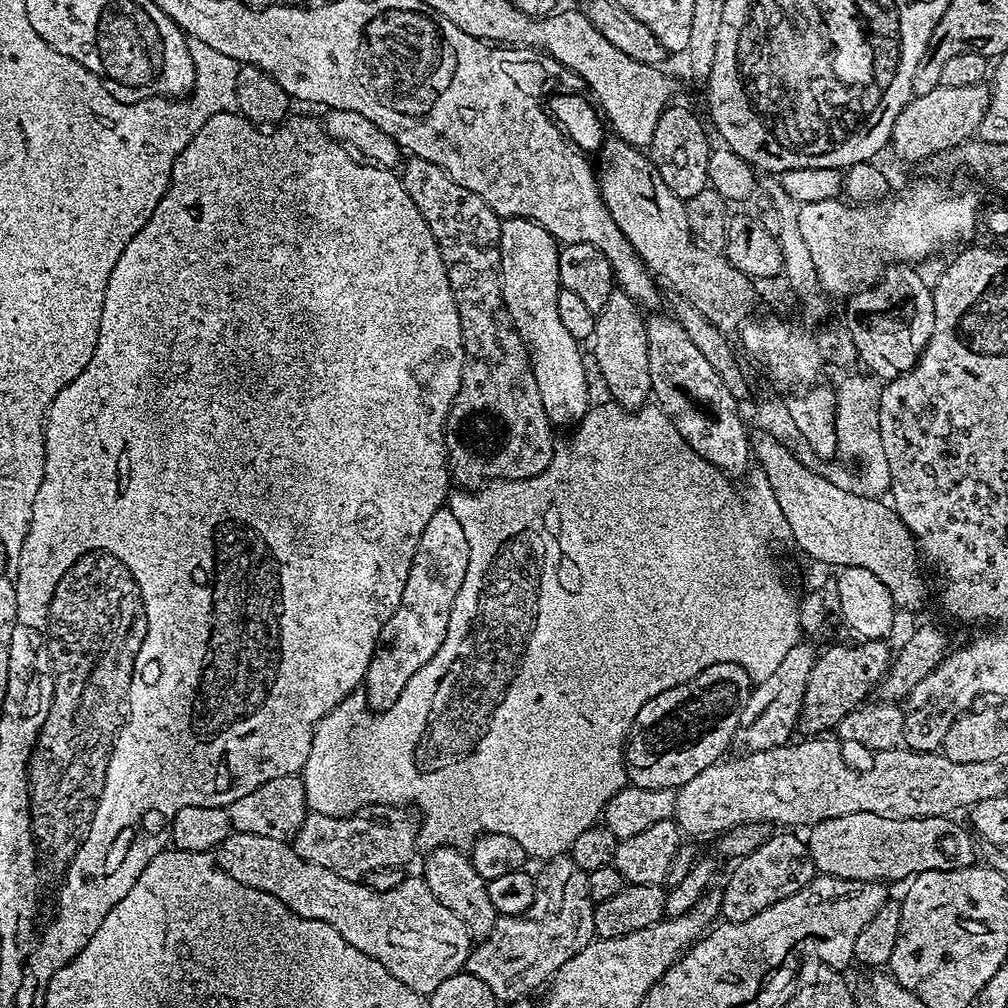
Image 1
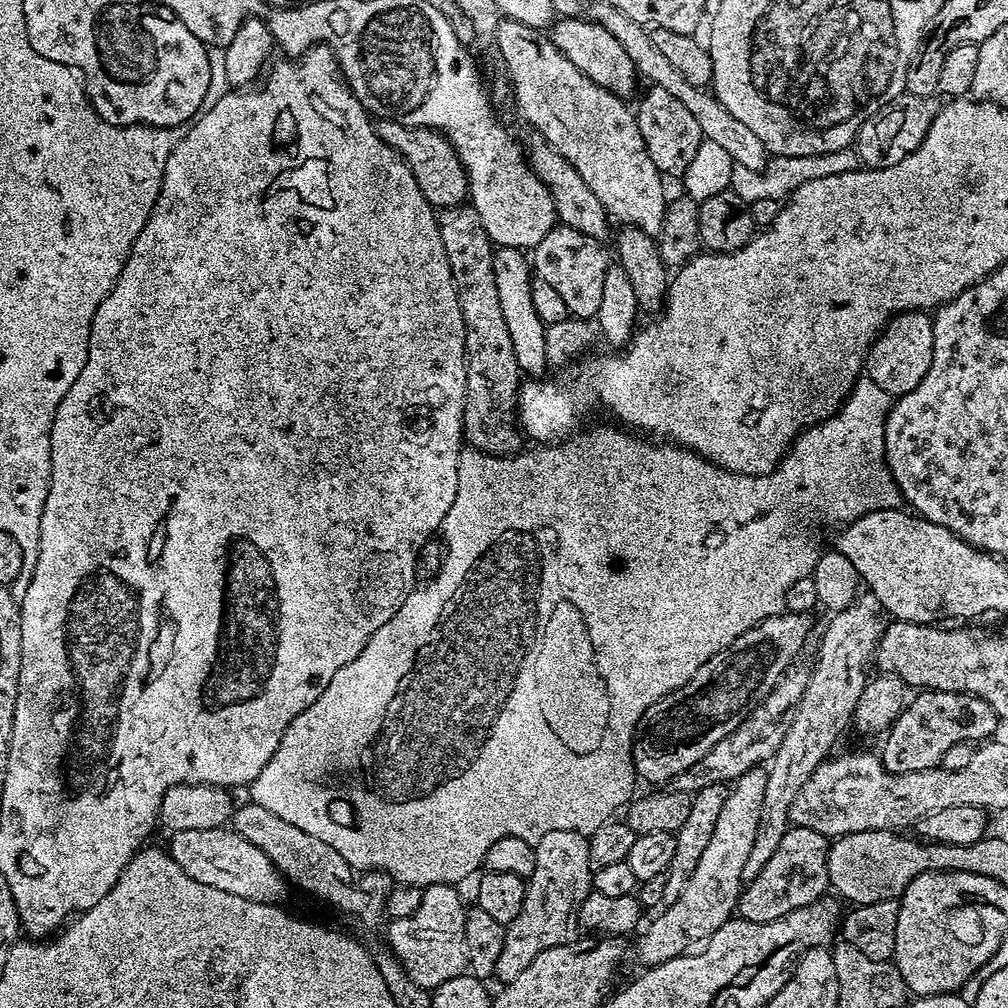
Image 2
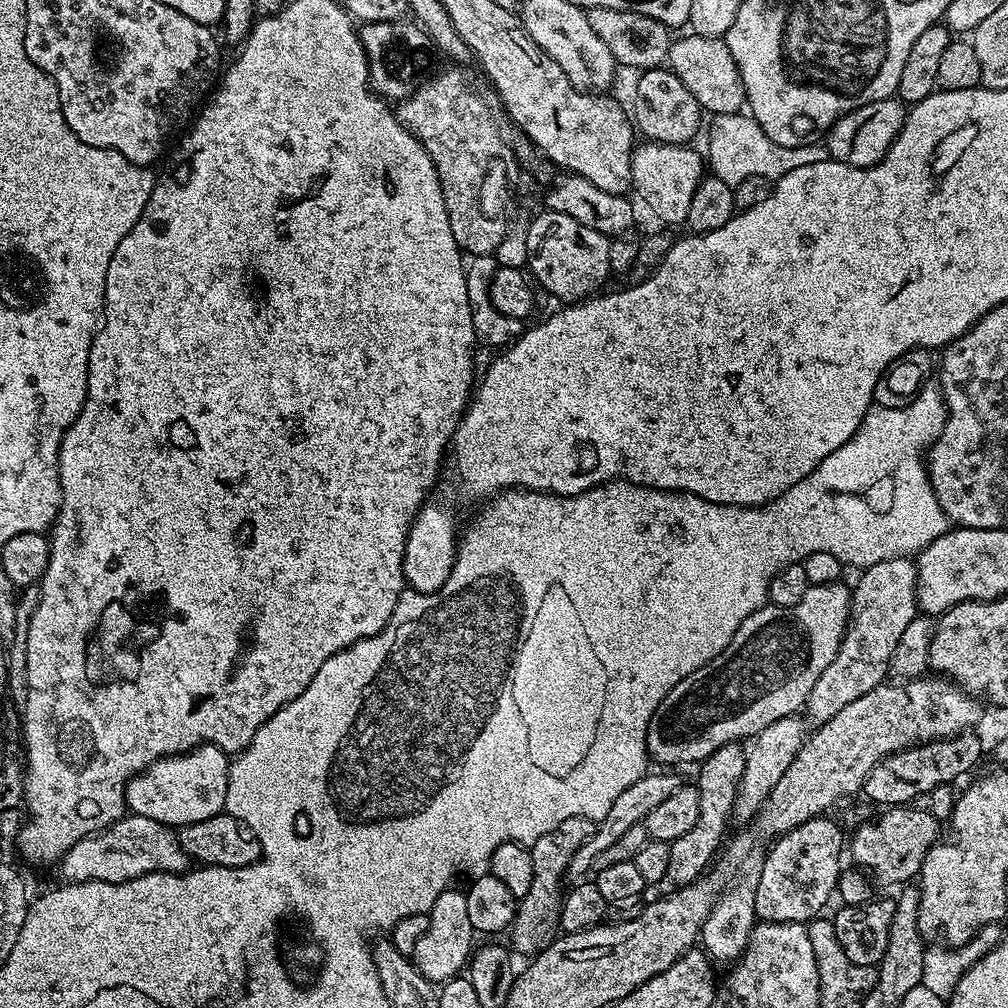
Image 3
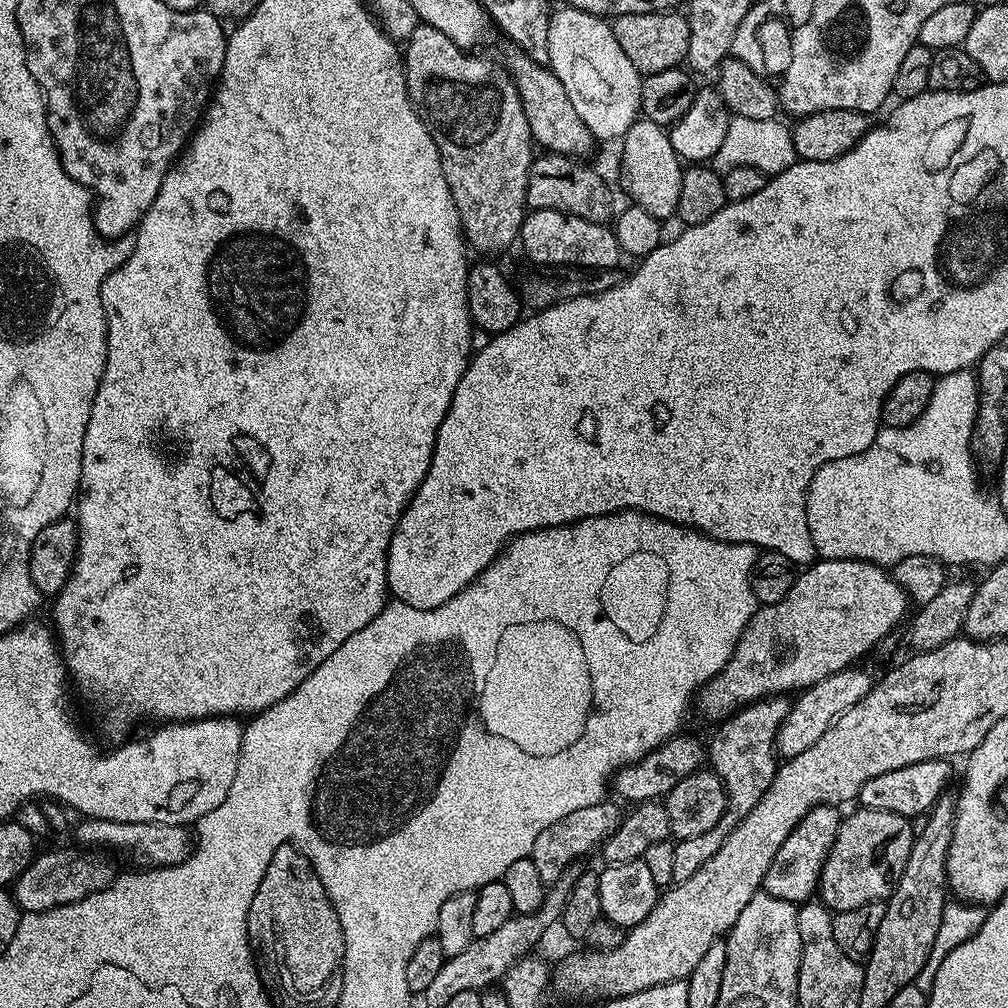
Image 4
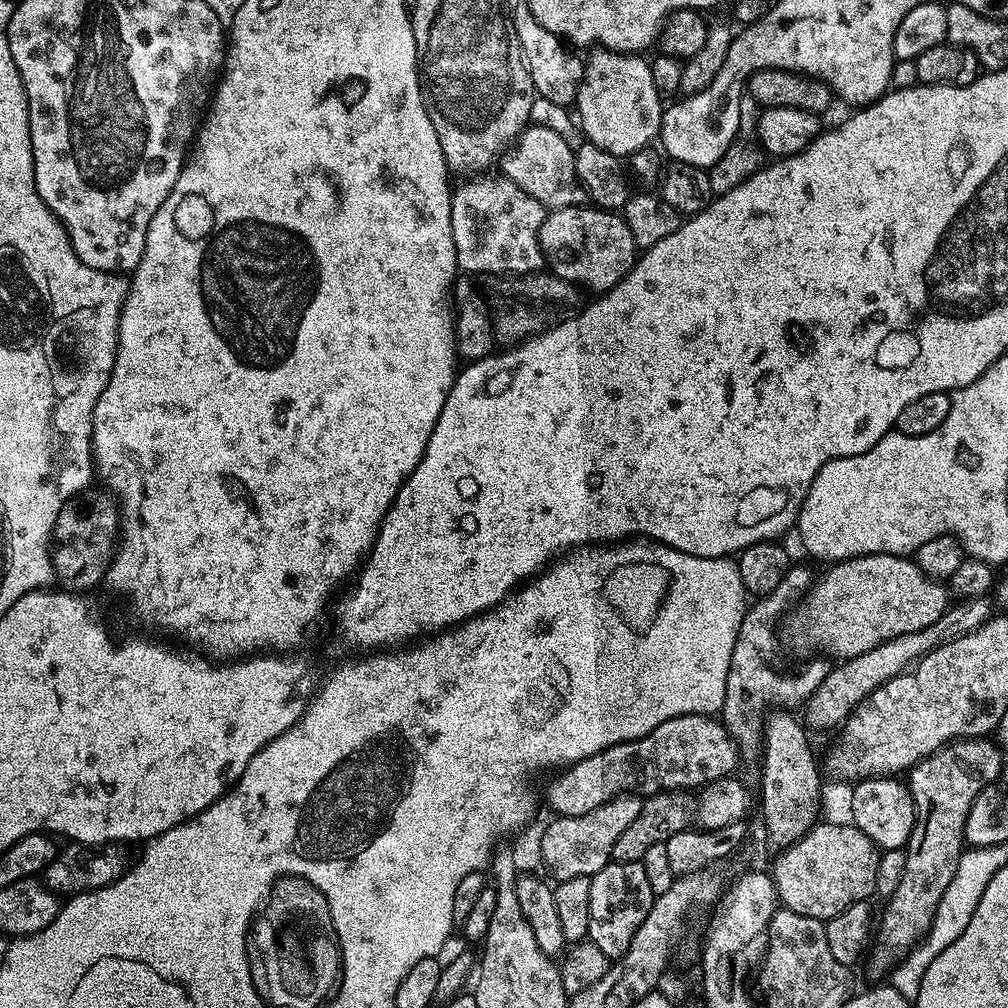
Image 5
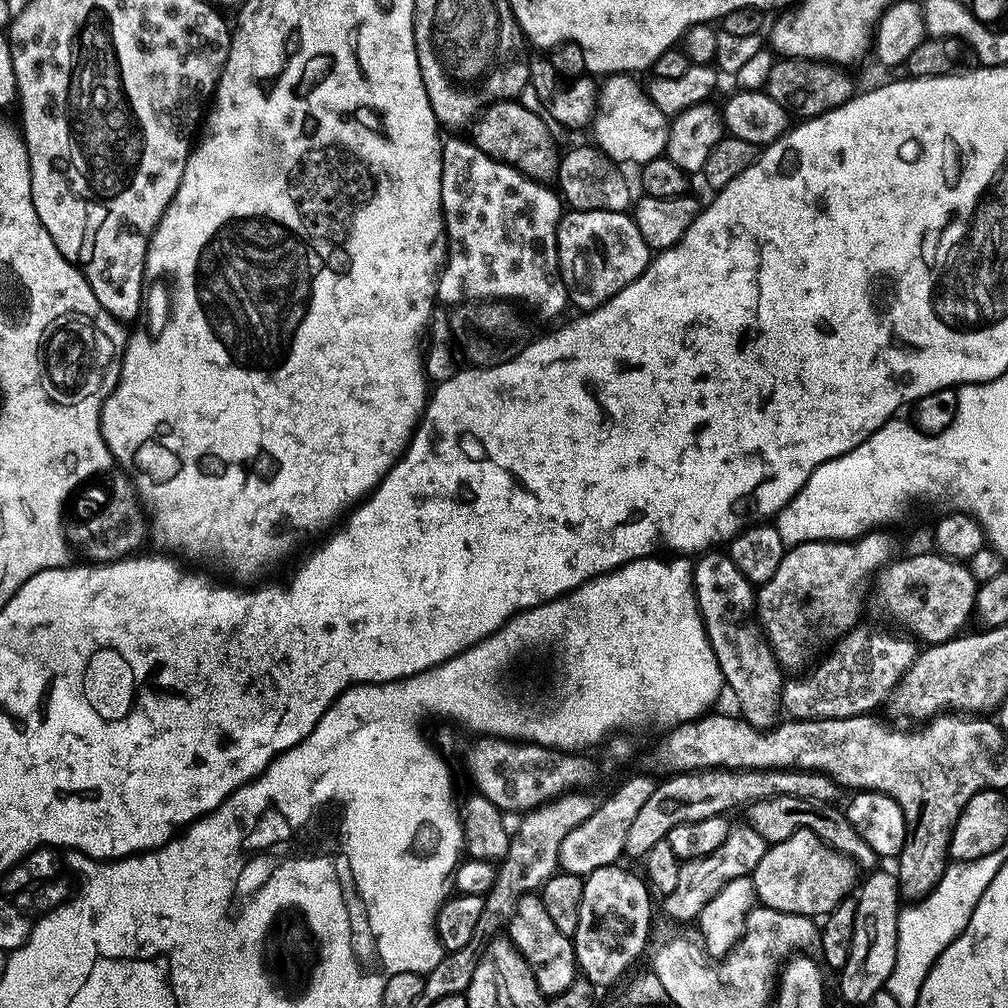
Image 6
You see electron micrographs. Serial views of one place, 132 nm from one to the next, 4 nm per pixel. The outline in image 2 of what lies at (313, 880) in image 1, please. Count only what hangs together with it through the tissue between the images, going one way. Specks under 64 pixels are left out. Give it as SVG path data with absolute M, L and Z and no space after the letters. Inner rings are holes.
M231 827L182 830L171 833L170 839L172 839L172 849L170 848L172 859L178 862L178 866L183 872L190 878L194 878L194 882L202 882L214 890L226 890L230 894L238 894L242 898L250 898L254 902L274 905L279 905L283 901L280 899L287 894L288 888L290 889L289 881L276 869L274 862L270 862L270 858L266 858L266 854L262 854L262 850L258 850L258 846L254 846L254 842L246 842L246 838L233 832ZM429 884L423 889L420 896L420 905L416 908L413 916L404 916L396 920L388 928L388 940L390 951L406 970L406 974L418 986L434 990L442 986L450 978L461 975L465 971L468 959L464 949L464 917L466 915L466 904L460 901L457 889L450 884Z

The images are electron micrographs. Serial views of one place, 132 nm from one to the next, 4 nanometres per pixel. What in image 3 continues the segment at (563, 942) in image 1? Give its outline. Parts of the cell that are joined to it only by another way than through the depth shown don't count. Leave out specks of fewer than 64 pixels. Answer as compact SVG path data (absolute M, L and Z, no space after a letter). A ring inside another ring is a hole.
M575 816L566 819L554 830L547 831L530 846L531 862L534 865L533 883L528 893L517 903L516 917L510 929L510 946L515 953L535 954L547 948L555 939L559 927L560 907L563 904L562 880L565 881L572 856L595 829L595 821Z

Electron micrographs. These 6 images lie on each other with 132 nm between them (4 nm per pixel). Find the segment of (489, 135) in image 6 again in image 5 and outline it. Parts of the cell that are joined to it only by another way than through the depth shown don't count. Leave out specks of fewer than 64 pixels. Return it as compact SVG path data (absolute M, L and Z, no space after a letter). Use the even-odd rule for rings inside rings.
M532 122L515 137L511 148L499 161L499 171L519 188L526 190L530 198L538 198L546 210L575 208L585 203L584 187L576 177L576 154L573 145L568 145L568 140L562 133L555 132L544 124Z

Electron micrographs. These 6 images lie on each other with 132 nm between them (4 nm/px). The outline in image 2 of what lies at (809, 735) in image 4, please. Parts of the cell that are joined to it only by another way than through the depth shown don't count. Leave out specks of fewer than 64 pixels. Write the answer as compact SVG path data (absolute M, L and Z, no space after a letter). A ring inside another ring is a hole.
M758 767L746 770L746 774L731 785L726 802L722 802L722 810L718 813L714 834L702 850L702 858L698 858L698 866L694 866L694 874L690 874L678 901L667 905L662 910L664 912L637 935L636 958L640 965L660 965L693 951L707 943L713 932L733 917L744 885L742 866L746 866L746 858L750 858L750 850L754 847L754 834L758 834L767 781L767 771Z

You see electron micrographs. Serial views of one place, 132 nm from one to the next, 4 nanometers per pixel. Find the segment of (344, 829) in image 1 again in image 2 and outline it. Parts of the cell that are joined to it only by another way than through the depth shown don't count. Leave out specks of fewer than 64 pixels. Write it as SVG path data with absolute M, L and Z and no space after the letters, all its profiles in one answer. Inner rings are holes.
M246 802L233 811L230 827L246 842L254 842L270 862L293 885L308 888L312 896L341 908L348 916L361 920L364 924L376 924L384 916L384 896L375 892L368 884L348 884L352 880L353 865L341 857L337 850L332 849L326 842L311 837L304 830L290 822L276 817L270 810L253 802ZM332 880L332 884L328 884ZM296 883L296 884L295 884Z

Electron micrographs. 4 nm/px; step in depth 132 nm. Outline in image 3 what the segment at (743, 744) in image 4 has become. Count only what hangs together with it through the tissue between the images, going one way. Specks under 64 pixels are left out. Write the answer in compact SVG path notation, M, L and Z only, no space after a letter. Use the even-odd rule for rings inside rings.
M733 742L714 750L714 754L710 754L699 765L700 773L694 777L698 790L698 818L687 834L682 834L682 838L673 840L668 845L670 862L666 875L658 885L660 896L668 896L671 892L677 892L679 888L690 886L699 876L709 871L710 865L717 859L726 840L724 830L732 816L734 798L738 794L738 782L742 780L744 754L745 749L739 743Z

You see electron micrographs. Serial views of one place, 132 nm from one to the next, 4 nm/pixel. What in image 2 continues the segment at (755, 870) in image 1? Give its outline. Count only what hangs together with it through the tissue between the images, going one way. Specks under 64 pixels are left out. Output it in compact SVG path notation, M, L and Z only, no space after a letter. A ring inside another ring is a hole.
M789 827L788 833L778 842L774 854L758 870L753 880L743 885L735 911L739 919L746 922L774 922L802 906L821 899L829 891L828 845L829 837L818 834L818 830Z

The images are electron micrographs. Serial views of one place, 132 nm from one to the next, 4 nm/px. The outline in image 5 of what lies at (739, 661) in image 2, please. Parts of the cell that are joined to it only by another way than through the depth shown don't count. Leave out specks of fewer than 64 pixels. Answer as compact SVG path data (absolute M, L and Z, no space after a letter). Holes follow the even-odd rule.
M855 556L829 563L825 568L828 569L821 576L819 573L813 579L803 601L787 613L786 624L788 620L788 636L794 643L813 644L820 651L817 653L837 656L835 659L840 662L866 654L866 650L874 650L882 642L890 642L890 638L926 630L926 626L934 626L934 622L938 622L938 618L942 618L944 611L950 607L949 589L941 581L926 575L916 565L915 559L907 556Z

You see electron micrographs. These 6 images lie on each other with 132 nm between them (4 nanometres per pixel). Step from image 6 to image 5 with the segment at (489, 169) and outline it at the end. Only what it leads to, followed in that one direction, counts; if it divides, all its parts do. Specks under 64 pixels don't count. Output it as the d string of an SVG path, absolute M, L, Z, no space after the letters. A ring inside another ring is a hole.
M476 174L464 178L452 189L450 226L454 226L456 267L461 273L477 277L526 276L545 267L540 249L540 231L546 209L538 198L530 198L526 190L503 175ZM472 272L477 272L472 273Z

